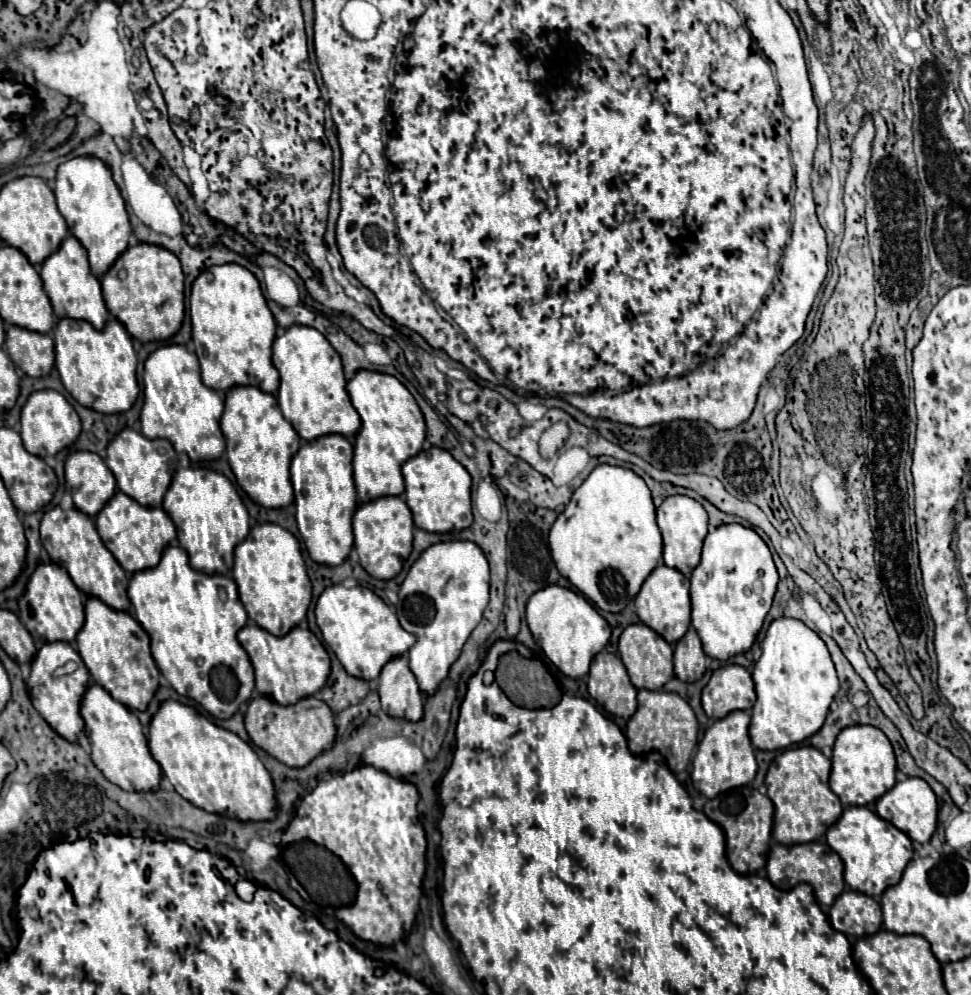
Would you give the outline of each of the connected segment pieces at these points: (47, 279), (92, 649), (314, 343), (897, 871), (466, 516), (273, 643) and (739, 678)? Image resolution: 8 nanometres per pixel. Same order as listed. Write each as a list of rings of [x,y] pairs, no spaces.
[[[68,236],[58,250],[54,250],[42,264],[40,264],[40,276],[44,282],[44,290],[52,302],[52,308],[56,316],[60,318],[76,318],[76,320],[88,320],[94,328],[104,328],[108,310],[104,306],[100,280],[90,272],[88,266],[88,254],[84,246],[74,238]]]
[[[88,596],[84,612],[86,620],[76,636],[76,646],[90,670],[90,676],[96,684],[106,688],[114,700],[122,702],[130,710],[144,710],[152,700],[160,678],[160,670],[150,654],[150,636],[140,628],[140,622],[130,612],[114,610],[100,598]]]
[[[290,326],[272,344],[272,364],[280,372],[278,404],[284,418],[304,440],[316,440],[324,434],[354,436],[360,428],[360,416],[354,410],[348,392],[342,362],[338,352],[324,340],[316,328]]]
[[[848,806],[844,808],[842,816],[832,824],[826,832],[826,840],[830,848],[840,854],[844,862],[844,880],[846,884],[868,896],[880,896],[886,888],[900,882],[900,876],[910,862],[914,848],[912,840],[900,832],[890,822],[882,820],[876,812],[864,806]]]
[[[438,446],[430,450],[422,450],[420,454],[412,456],[402,464],[402,476],[406,484],[404,500],[412,510],[414,524],[428,532],[450,532],[462,530],[472,524],[472,510],[470,510],[470,490],[472,478],[468,470],[454,460],[454,456]]]
[[[246,624],[238,632],[238,640],[248,652],[254,666],[258,694],[272,698],[276,704],[296,704],[300,698],[316,694],[326,684],[326,678],[330,674],[330,658],[324,646],[316,636],[312,636],[308,628],[296,626],[284,636],[274,636],[256,624]]]
[[[736,664],[714,670],[710,682],[702,690],[702,708],[704,708],[706,716],[714,718],[714,720],[724,718],[732,710],[750,710],[754,702],[756,702],[756,694],[754,694],[754,682],[750,678],[750,672]]]

